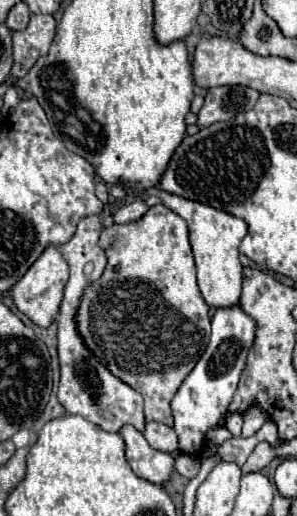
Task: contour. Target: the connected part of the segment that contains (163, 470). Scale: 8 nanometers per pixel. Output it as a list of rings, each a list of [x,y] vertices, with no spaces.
[[[133,425],[121,427],[121,437],[125,441],[125,455],[131,465],[131,469],[153,483],[163,483],[175,465],[175,459],[171,453],[163,453],[153,449],[141,431],[137,431]]]

